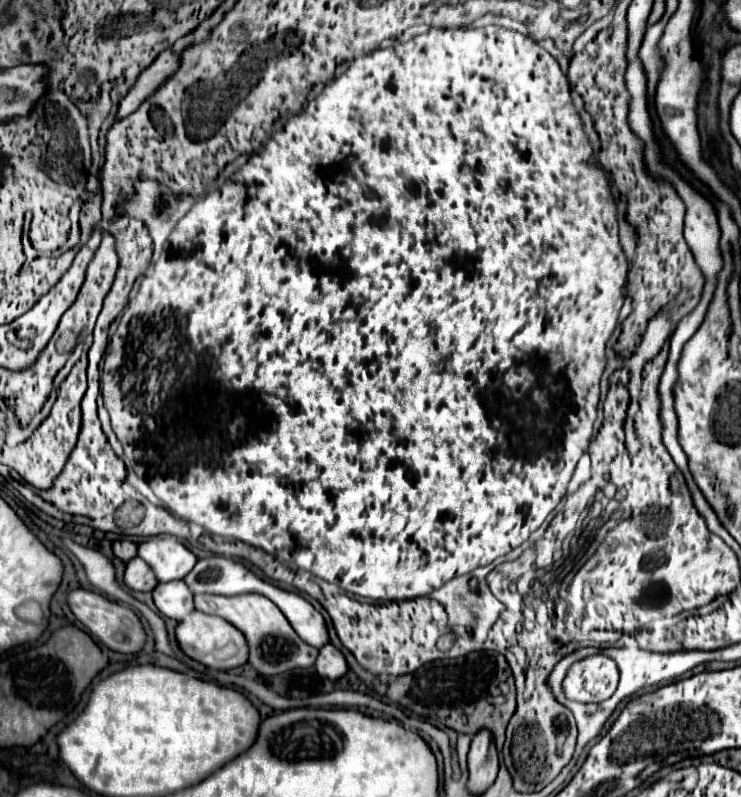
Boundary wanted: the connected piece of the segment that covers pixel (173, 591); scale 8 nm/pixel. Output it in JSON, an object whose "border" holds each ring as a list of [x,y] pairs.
{"border":[[[168,581],[168,583],[158,583],[154,589],[154,603],[158,611],[166,617],[172,617],[176,621],[184,619],[194,611],[194,601],[192,601],[192,591],[184,581]]]}

